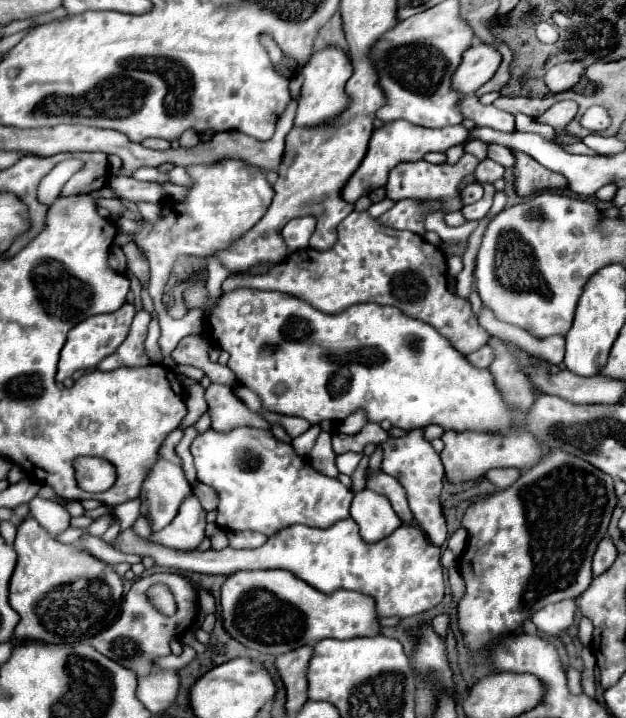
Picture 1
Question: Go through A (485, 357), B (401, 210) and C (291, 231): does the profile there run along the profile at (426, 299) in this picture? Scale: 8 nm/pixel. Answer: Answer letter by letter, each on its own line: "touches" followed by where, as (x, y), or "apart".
A: touches (476, 350)
B: touches (398, 229)
C: touches (298, 250)

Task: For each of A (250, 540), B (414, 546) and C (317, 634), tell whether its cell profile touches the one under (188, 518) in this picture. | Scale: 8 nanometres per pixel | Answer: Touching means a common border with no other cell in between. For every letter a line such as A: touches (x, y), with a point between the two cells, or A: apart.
A: apart
B: touches (170, 546)
C: apart

